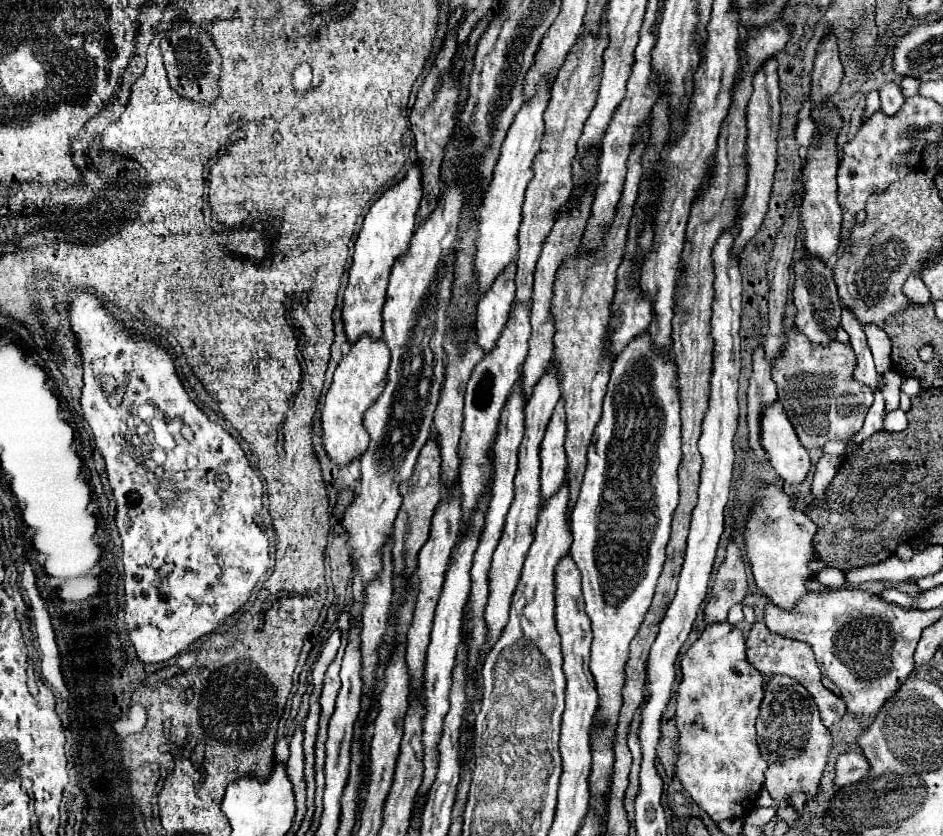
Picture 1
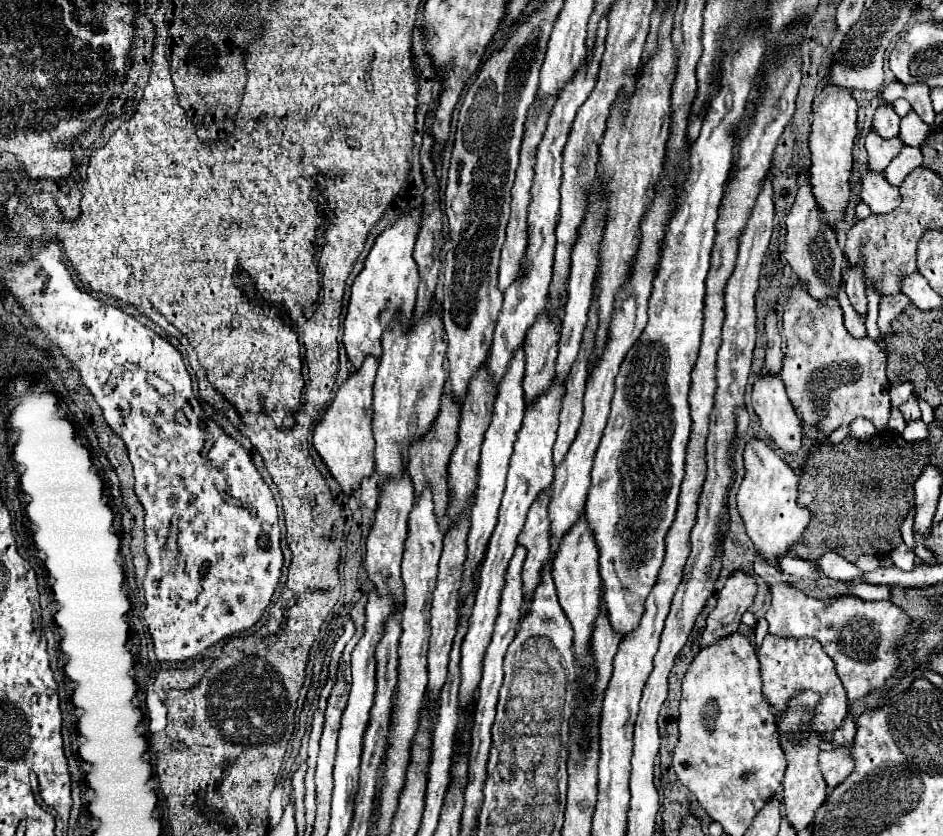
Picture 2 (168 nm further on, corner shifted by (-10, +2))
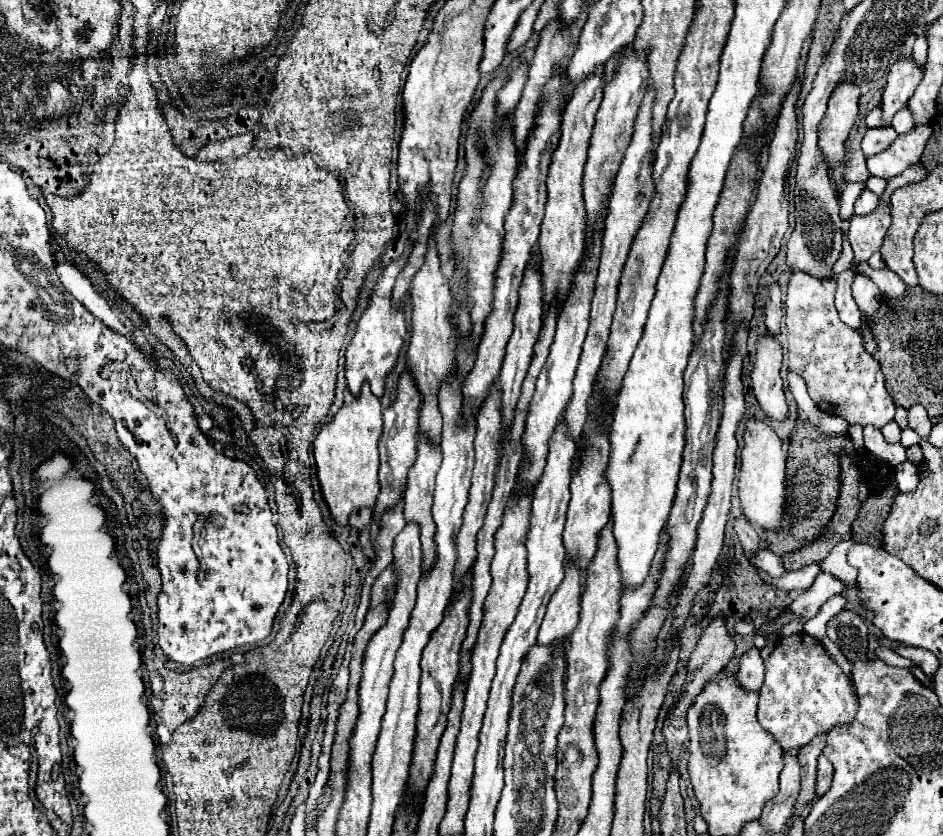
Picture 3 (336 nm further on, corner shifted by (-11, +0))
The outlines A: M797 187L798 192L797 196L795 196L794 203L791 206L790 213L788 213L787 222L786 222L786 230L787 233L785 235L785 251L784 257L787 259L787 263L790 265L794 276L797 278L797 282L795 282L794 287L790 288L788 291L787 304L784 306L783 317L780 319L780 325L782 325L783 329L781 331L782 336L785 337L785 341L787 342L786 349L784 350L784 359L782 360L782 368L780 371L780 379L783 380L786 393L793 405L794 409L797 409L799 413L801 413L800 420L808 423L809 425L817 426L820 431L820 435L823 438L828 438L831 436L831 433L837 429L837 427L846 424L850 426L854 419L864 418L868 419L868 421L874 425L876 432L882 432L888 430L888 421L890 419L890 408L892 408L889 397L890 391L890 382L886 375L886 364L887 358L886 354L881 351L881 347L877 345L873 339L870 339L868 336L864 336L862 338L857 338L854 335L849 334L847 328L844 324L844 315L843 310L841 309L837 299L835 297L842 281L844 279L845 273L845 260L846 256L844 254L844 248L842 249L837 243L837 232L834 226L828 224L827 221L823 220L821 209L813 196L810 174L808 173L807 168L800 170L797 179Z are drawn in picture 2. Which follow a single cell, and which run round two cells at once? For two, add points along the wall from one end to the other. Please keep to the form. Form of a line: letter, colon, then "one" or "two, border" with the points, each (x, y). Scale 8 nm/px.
A: two, border (797, 280), (806, 285), (815, 299), (823, 301), (830, 295), (834, 296)

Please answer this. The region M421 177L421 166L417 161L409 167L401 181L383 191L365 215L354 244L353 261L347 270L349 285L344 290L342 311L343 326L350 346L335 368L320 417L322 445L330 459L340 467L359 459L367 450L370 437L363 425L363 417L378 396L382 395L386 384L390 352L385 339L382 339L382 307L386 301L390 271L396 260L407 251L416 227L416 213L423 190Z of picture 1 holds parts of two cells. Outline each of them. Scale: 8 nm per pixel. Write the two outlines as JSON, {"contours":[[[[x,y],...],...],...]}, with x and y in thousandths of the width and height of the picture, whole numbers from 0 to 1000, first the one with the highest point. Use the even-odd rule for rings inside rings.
{"contours":[[[[442,193],[425,217],[404,231],[387,257],[375,292],[374,312],[368,323],[370,341],[365,347],[363,382],[371,410],[376,410],[385,400],[405,404],[405,367],[409,360],[414,324],[420,311],[432,300],[441,272],[441,255],[449,227],[446,212],[446,199]]],[[[390,400],[382,401],[376,410],[371,410],[357,435],[351,463],[345,471],[339,499],[343,512],[341,532],[357,557],[368,557],[389,538],[392,523],[385,508],[385,499],[401,474],[405,472],[413,438],[414,421],[408,406],[392,404]]]]}

